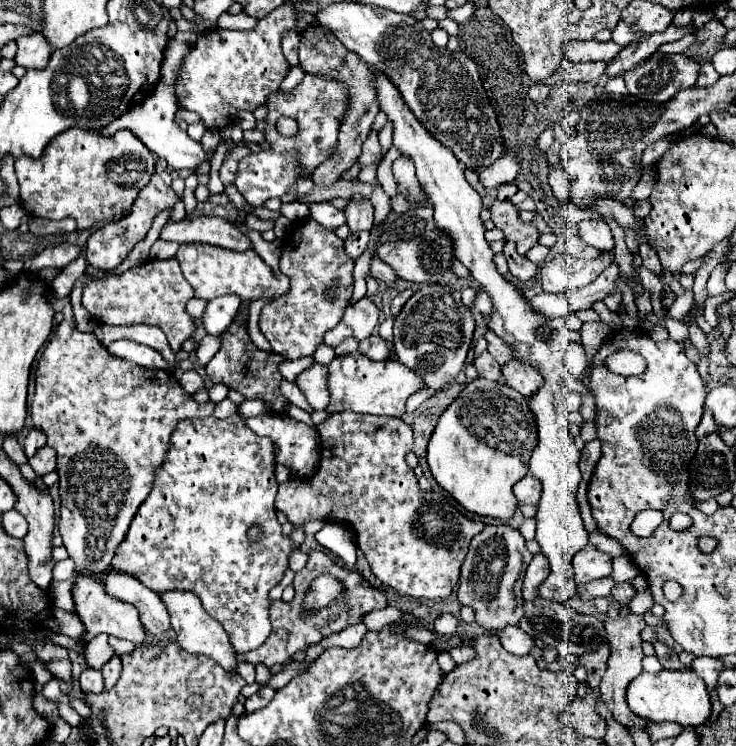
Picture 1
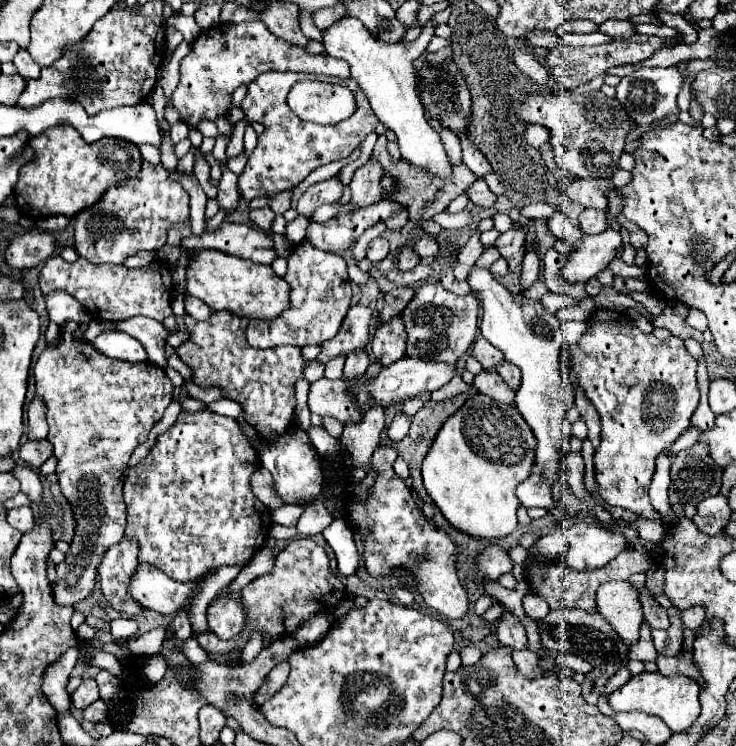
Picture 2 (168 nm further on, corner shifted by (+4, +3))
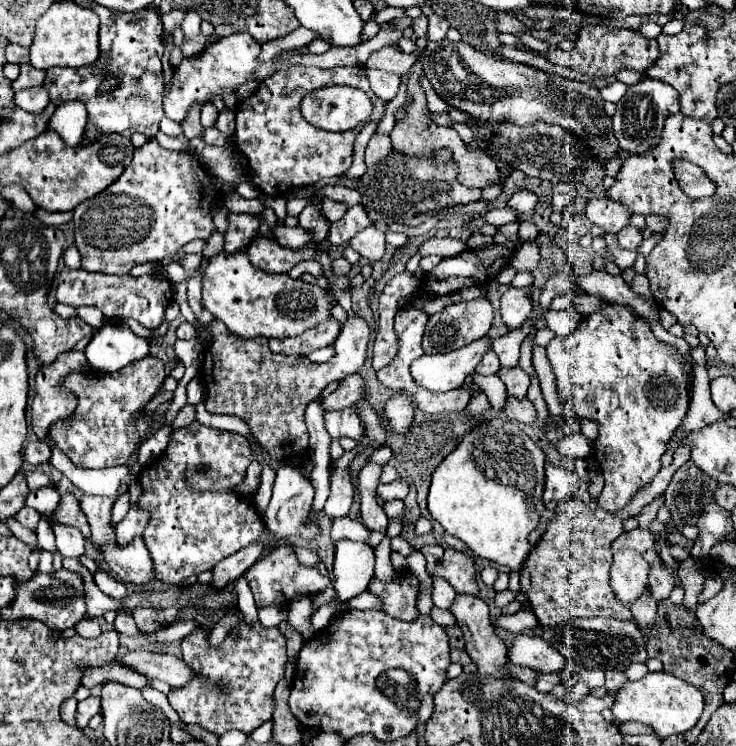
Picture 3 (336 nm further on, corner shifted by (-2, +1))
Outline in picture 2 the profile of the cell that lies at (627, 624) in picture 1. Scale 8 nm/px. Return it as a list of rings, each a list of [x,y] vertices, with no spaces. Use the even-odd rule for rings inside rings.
[[[610,580],[600,584],[596,594],[598,612],[618,632],[622,642],[630,648],[638,642],[638,630],[642,624],[642,604],[636,588],[626,580]]]

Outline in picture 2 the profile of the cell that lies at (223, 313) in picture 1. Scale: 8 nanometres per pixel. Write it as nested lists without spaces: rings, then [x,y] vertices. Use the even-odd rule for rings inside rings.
[[[186,296],[186,314],[190,314],[194,320],[208,320],[214,314],[214,310],[208,304],[202,304],[202,300]]]

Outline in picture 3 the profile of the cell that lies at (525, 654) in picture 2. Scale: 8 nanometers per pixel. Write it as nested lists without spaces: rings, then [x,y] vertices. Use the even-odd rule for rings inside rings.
[[[540,674],[536,678],[536,690],[550,692],[558,682],[560,682],[560,676],[556,676],[556,674]]]

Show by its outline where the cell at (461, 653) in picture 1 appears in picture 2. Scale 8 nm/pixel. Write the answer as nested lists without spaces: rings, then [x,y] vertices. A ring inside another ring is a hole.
[[[466,646],[460,650],[460,656],[462,656],[462,666],[472,666],[480,660],[482,652],[476,646]]]

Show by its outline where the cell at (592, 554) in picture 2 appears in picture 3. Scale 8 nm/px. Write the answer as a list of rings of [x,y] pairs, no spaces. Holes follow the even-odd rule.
[[[636,528],[636,530],[620,534],[618,540],[612,544],[612,552],[620,548],[634,548],[644,554],[646,550],[652,550],[654,544],[656,544],[656,534],[650,528]]]

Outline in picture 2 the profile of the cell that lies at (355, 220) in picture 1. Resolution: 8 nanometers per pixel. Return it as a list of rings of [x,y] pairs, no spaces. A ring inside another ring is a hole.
[[[368,160],[364,166],[360,166],[350,182],[350,208],[368,208],[372,204],[378,204],[382,200],[382,188],[380,188],[380,178],[382,178],[382,168],[378,162]]]

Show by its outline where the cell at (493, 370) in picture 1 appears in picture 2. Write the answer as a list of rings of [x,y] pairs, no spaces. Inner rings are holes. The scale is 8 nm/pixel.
[[[482,370],[480,374],[474,376],[474,384],[472,384],[478,392],[490,396],[496,402],[504,402],[504,404],[514,404],[514,390],[508,388],[508,384],[502,380],[502,376],[498,372],[490,372],[490,370]]]

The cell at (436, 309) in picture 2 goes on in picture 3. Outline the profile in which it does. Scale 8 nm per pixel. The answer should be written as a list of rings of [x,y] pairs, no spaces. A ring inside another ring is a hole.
[[[472,300],[472,302],[452,304],[448,308],[444,308],[442,312],[430,316],[426,332],[424,332],[422,348],[426,354],[444,354],[450,350],[458,350],[458,348],[486,336],[492,326],[492,318],[494,318],[494,310],[488,300]]]

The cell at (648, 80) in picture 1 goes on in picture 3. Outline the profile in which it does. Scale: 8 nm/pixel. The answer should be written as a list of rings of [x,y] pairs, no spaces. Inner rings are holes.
[[[644,78],[638,84],[628,86],[626,94],[618,100],[616,114],[612,116],[612,134],[616,136],[620,150],[628,154],[644,154],[652,150],[656,142],[660,142],[664,120],[676,112],[680,112],[680,100],[676,90],[660,80]]]

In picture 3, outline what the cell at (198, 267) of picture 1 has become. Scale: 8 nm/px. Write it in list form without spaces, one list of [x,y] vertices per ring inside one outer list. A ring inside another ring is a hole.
[[[222,252],[206,264],[202,304],[216,320],[224,322],[226,328],[240,338],[290,338],[332,318],[330,310],[336,302],[328,296],[326,288],[306,284],[300,278],[294,280],[288,274],[268,274],[252,266],[246,252]]]

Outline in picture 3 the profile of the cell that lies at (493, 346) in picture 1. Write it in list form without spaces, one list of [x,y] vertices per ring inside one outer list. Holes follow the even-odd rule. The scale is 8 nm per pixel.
[[[494,350],[486,352],[486,356],[482,358],[482,362],[476,366],[476,372],[482,374],[482,376],[490,376],[490,374],[496,374],[500,368],[500,362],[498,362],[498,356]]]

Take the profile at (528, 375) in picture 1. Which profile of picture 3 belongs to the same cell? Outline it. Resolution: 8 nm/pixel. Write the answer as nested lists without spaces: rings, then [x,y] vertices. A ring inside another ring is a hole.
[[[520,366],[500,368],[498,376],[506,384],[506,394],[508,396],[512,396],[512,398],[526,398],[526,392],[530,388],[530,376]]]

